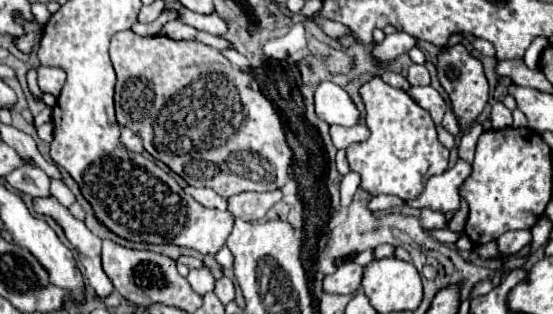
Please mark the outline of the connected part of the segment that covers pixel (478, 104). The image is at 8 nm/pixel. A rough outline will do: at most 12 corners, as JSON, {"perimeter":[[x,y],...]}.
{"perimeter":[[463,44],[437,56],[461,132],[489,99],[483,64]]}

